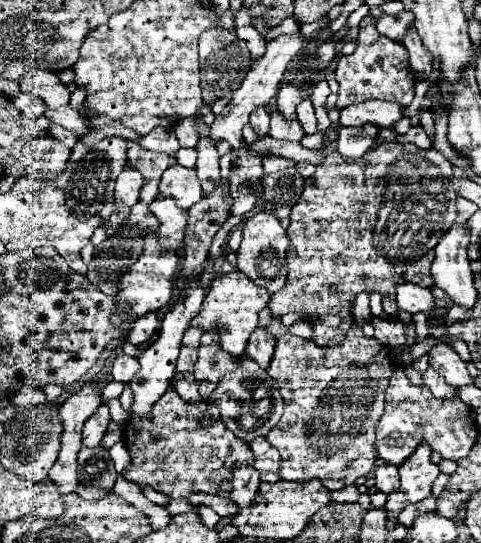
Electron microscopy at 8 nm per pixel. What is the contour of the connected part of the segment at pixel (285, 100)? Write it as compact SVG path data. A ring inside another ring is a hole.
M283 83L277 93L277 109L285 121L295 121L297 119L297 105L303 101L303 91L295 83Z

